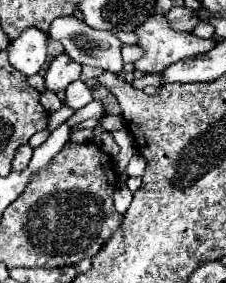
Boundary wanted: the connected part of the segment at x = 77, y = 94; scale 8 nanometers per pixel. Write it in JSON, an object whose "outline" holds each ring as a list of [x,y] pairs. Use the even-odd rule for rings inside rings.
{"outline":[[[75,80],[75,82],[65,90],[65,94],[67,94],[67,106],[71,106],[71,108],[75,108],[75,110],[87,106],[87,104],[93,100],[91,90],[85,86],[83,80]]]}

